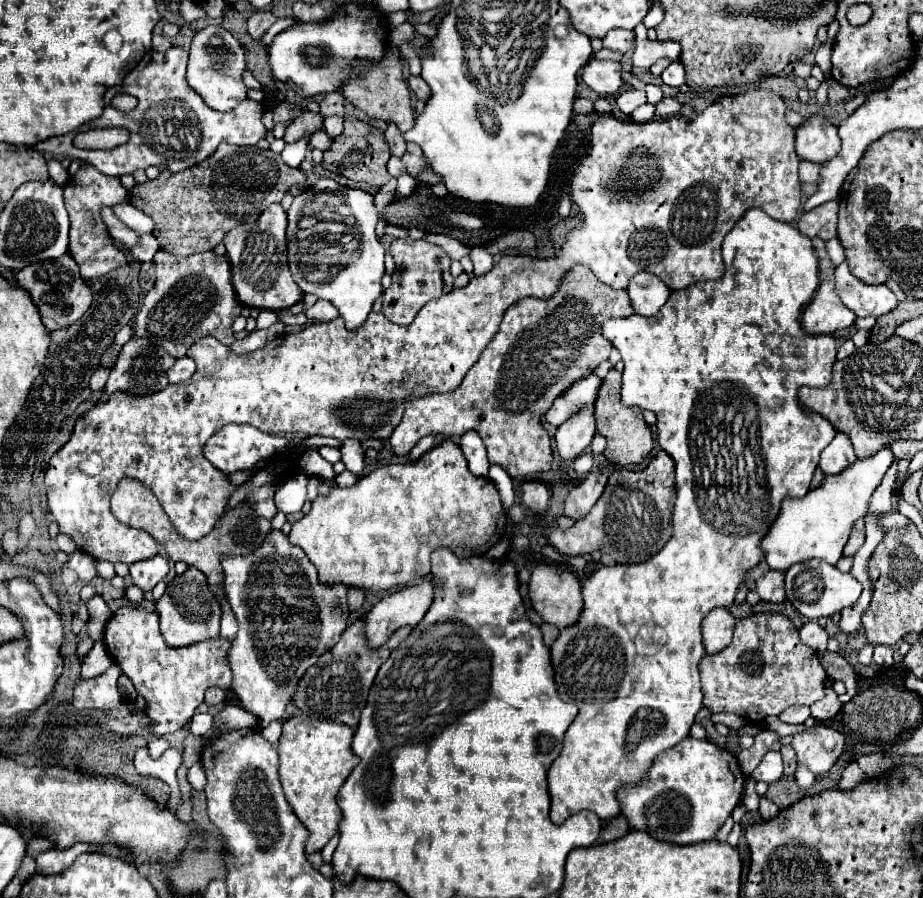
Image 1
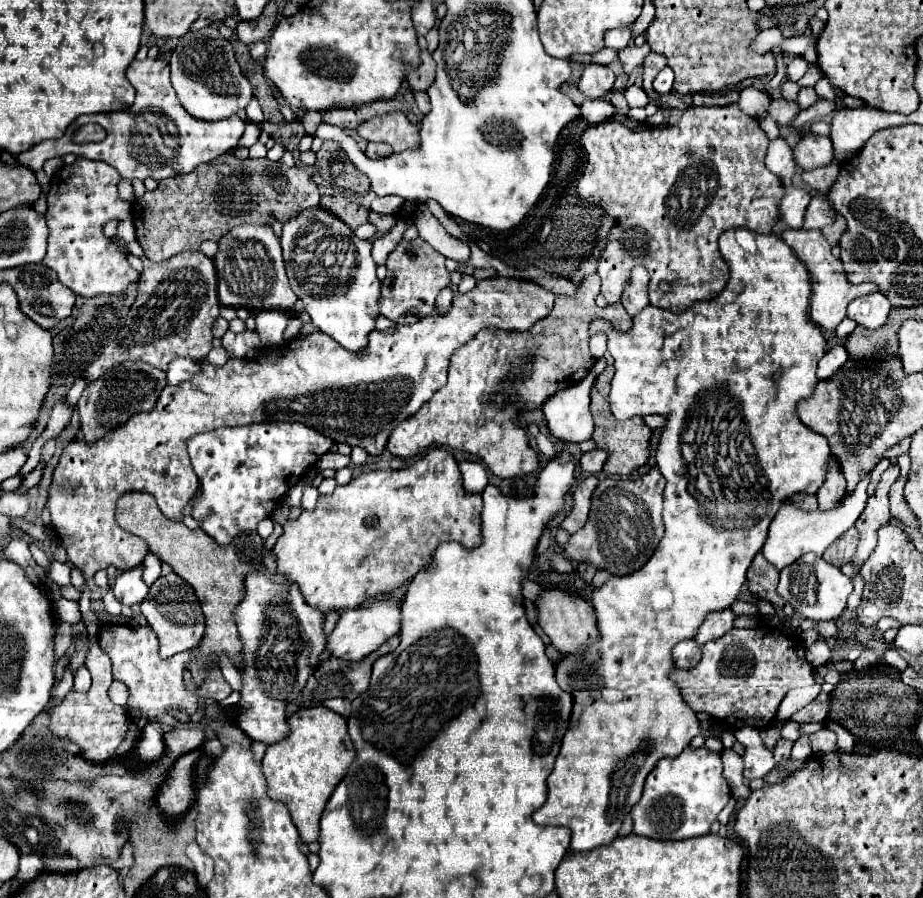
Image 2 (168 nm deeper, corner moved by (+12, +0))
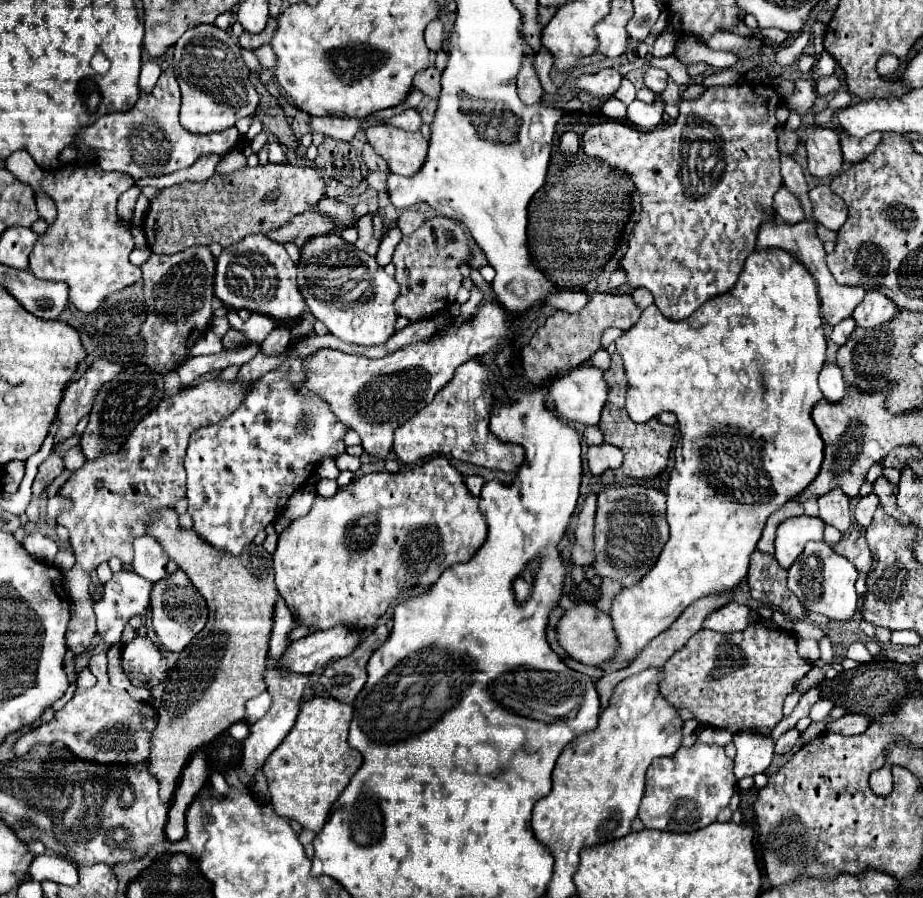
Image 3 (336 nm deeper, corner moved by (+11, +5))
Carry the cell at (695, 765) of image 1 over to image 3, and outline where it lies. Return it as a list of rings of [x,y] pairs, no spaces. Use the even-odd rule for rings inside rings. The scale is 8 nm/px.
[[[693,745],[693,747],[679,747],[673,757],[661,757],[653,761],[647,769],[647,787],[639,809],[639,819],[647,829],[661,829],[661,831],[675,831],[675,833],[689,833],[707,827],[717,819],[717,813],[725,809],[735,793],[735,775],[733,775],[733,761],[725,755],[723,747],[717,745]]]

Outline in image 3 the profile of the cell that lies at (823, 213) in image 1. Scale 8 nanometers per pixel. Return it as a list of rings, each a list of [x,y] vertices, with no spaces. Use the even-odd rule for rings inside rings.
[[[817,185],[815,189],[811,189],[809,199],[813,203],[813,215],[823,227],[837,231],[845,223],[847,207],[843,199],[835,195],[827,185]]]

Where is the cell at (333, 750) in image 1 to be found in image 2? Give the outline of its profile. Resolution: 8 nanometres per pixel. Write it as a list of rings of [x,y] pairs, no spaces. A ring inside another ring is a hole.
[[[324,706],[294,712],[288,718],[288,728],[290,734],[284,740],[268,746],[262,758],[262,772],[268,782],[268,796],[288,806],[302,842],[310,844],[318,840],[320,814],[356,752],[346,730],[346,720]]]

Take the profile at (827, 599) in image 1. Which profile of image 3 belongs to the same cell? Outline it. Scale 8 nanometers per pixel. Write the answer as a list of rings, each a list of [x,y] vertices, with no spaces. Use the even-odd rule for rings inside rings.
[[[809,541],[805,545],[805,551],[799,555],[799,559],[791,565],[787,571],[787,587],[797,595],[797,599],[815,613],[821,613],[835,621],[849,621],[857,611],[857,593],[855,593],[855,581],[857,571],[853,565],[837,555],[825,541]]]

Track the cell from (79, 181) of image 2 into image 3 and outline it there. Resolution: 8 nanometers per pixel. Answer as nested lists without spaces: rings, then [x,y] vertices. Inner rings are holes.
[[[15,151],[5,163],[19,181],[33,185],[35,193],[49,195],[57,207],[55,223],[37,239],[29,255],[29,271],[35,277],[67,283],[69,303],[83,313],[95,311],[107,295],[141,279],[141,269],[129,261],[129,253],[135,249],[131,227],[117,217],[117,199],[135,183],[129,175],[103,171],[97,165],[65,165],[36,179],[36,163],[25,151]]]

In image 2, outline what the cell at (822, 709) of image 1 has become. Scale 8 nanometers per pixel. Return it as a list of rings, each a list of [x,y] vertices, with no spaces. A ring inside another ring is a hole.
[[[820,692],[810,704],[806,704],[802,710],[798,710],[792,720],[794,722],[822,722],[830,708],[830,696],[826,692]]]

